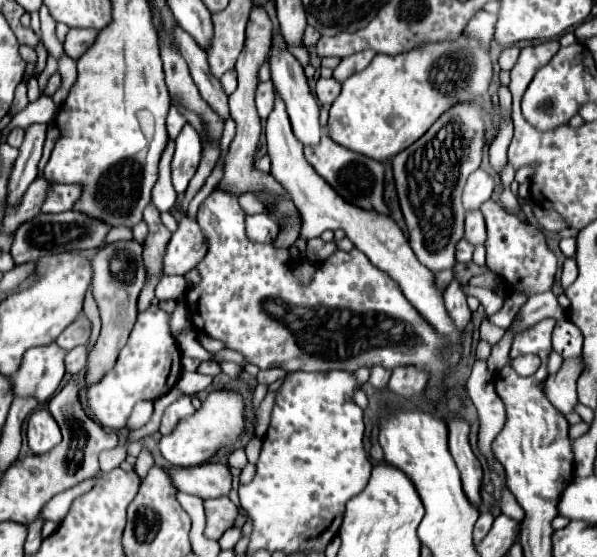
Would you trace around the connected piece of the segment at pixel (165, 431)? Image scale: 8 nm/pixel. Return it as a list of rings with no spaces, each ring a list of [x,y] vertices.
[[[189,395],[181,397],[179,401],[175,401],[173,405],[169,405],[169,407],[165,409],[159,433],[161,433],[161,435],[169,435],[169,433],[177,427],[177,423],[179,423],[181,419],[185,419],[185,417],[189,417],[189,415],[193,415],[193,413],[195,413],[195,409],[193,409],[193,405],[191,405],[191,397],[189,397]]]

